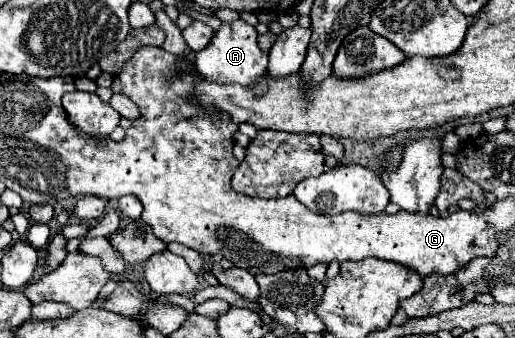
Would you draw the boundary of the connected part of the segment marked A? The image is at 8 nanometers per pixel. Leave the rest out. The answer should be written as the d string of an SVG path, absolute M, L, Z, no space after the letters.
M245 21L223 23L219 31L215 31L211 43L195 55L195 67L199 75L209 83L231 85L237 83L241 87L255 87L257 81L267 73L267 55L257 45L257 31Z

